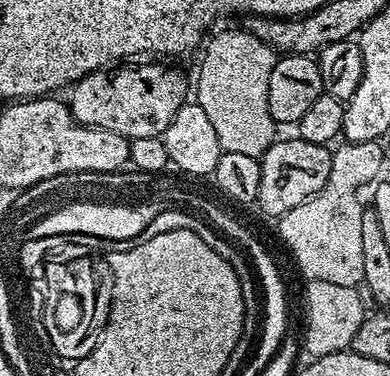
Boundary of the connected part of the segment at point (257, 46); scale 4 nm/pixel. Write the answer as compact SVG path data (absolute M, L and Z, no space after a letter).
M244 27L224 29L210 41L203 46L204 58L200 61L196 85L194 81L195 104L206 111L223 152L259 158L278 137L278 126L266 103L270 71L274 71L278 59L277 50Z

